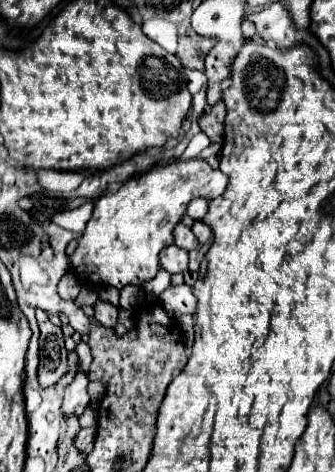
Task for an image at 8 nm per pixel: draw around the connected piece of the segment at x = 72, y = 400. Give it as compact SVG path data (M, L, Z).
M80 370L76 372L74 382L64 390L64 404L62 404L62 414L66 416L82 416L90 402L88 396L88 376Z

